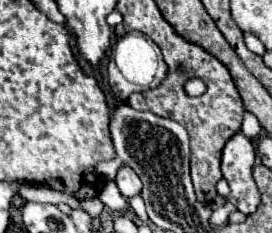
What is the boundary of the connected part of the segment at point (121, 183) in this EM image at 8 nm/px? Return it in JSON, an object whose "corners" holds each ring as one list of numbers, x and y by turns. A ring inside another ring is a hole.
{"corners":[[129,165,119,167,115,183,117,183,119,191,123,193,123,197,133,197,135,193,141,193,141,179,137,177,137,173]]}

